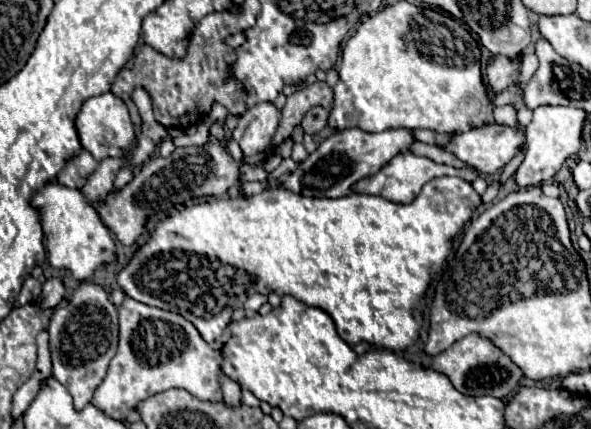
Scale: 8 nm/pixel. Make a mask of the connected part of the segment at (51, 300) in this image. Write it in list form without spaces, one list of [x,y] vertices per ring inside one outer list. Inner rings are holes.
[[[49,278],[49,280],[43,284],[41,306],[43,306],[43,308],[55,308],[63,296],[65,296],[63,280],[61,280],[61,278]]]

